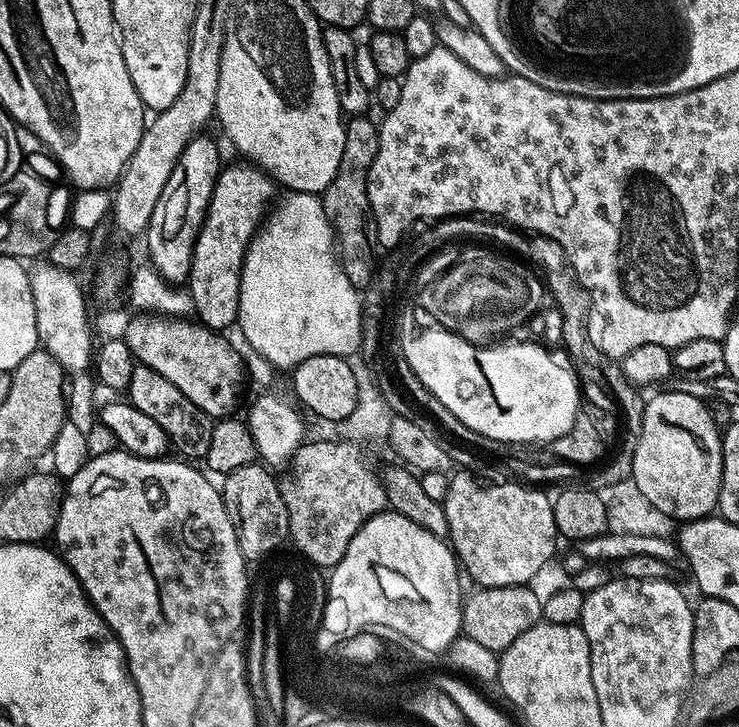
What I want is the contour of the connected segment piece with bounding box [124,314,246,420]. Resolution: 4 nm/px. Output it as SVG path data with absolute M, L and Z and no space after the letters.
M146 314L137 317L129 319L124 335L133 359L173 382L200 412L214 420L231 417L246 381L246 365L241 351L232 347L221 333L196 322L151 319Z

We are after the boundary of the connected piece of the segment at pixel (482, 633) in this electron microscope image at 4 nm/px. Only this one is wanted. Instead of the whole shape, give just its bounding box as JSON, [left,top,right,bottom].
[462,586,542,653]

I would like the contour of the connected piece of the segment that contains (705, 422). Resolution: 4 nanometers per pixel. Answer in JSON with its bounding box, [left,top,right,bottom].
[630,392,722,522]

